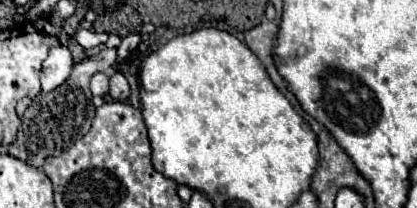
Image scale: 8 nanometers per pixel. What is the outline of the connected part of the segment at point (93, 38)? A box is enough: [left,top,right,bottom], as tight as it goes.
[75,27,107,49]

